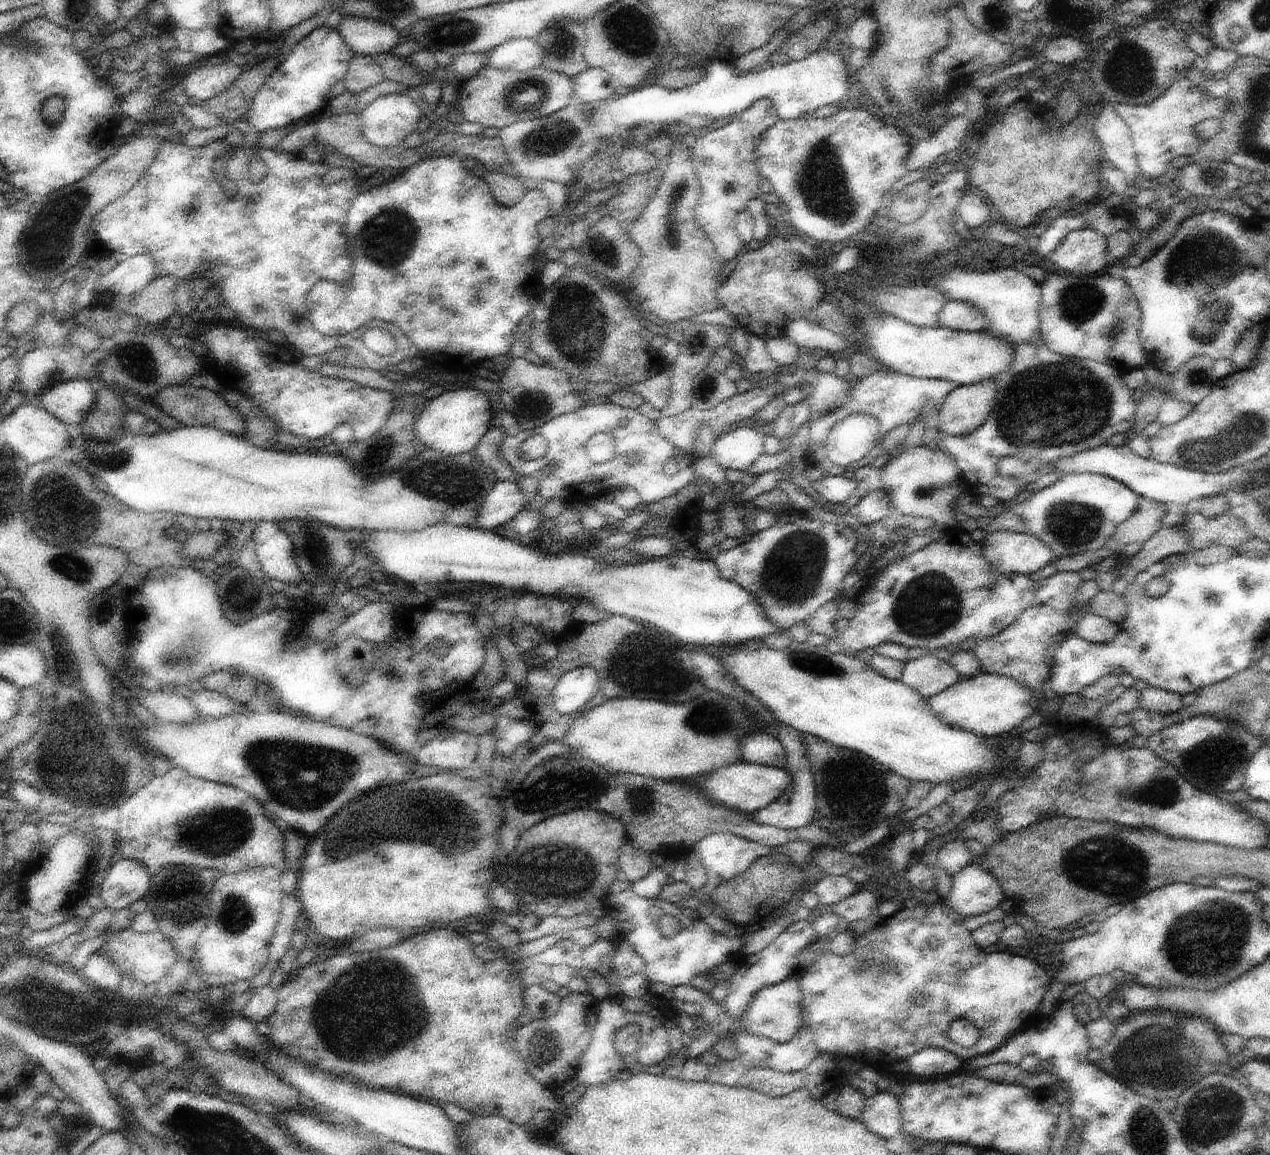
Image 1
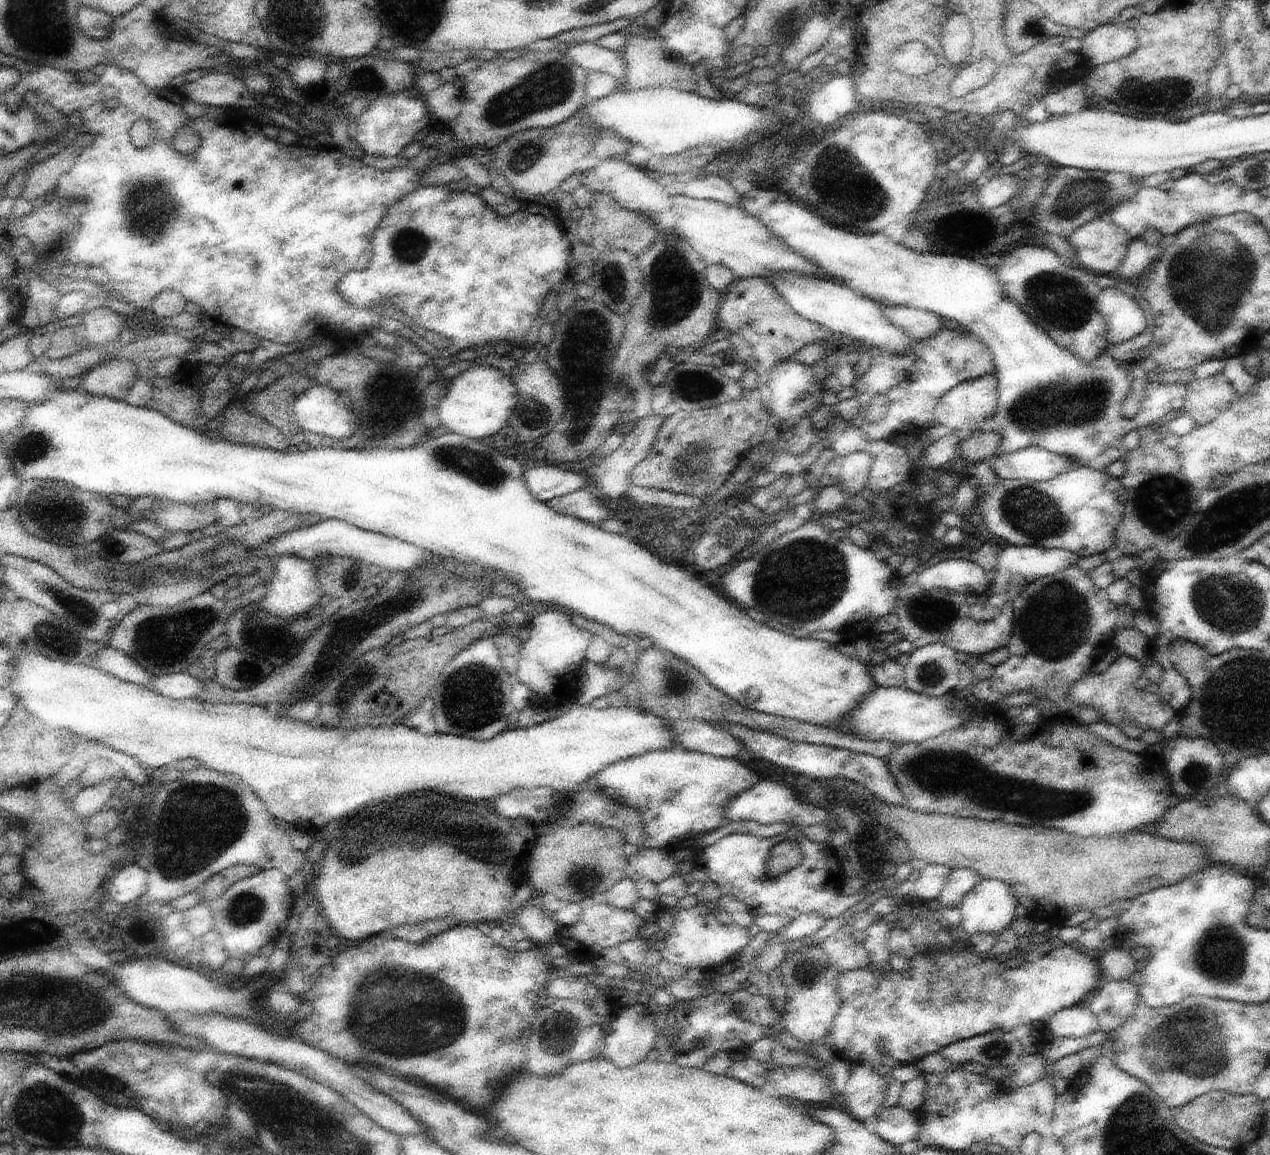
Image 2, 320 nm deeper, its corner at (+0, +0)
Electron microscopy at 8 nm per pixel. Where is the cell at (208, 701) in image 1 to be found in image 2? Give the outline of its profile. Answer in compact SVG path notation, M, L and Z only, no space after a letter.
M190 672L176 674L157 674L151 680L152 689L171 699L194 698L203 691L203 684Z

